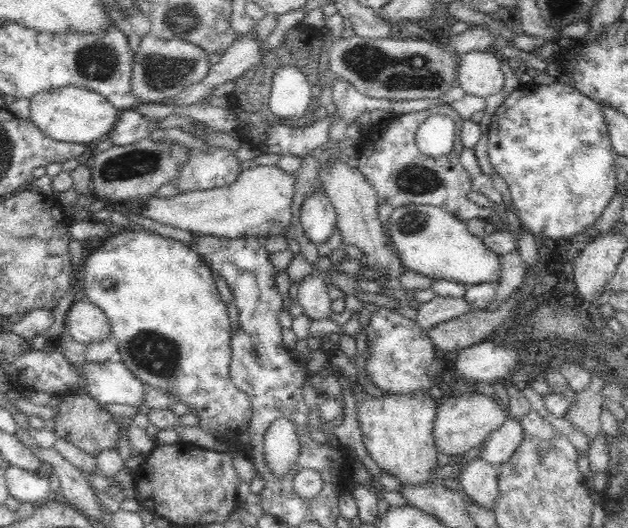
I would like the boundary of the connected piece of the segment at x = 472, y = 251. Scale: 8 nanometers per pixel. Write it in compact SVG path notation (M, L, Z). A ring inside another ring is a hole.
M413 203L395 209L388 220L388 236L403 266L431 280L447 280L464 285L495 282L500 276L498 254L485 246L467 225L450 212L431 205Z

